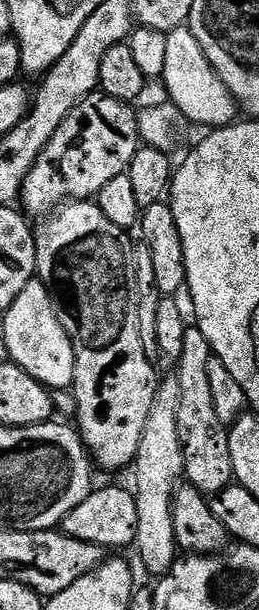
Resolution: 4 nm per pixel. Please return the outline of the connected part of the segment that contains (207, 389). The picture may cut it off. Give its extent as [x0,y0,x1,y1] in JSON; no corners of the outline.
[176,325,235,496]

